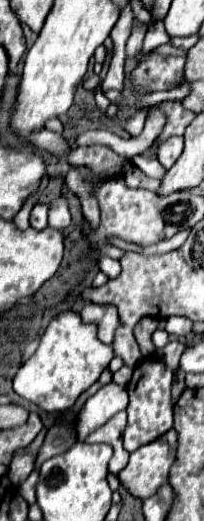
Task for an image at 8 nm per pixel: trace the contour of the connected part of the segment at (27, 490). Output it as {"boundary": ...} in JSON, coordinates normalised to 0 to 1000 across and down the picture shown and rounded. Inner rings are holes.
{"boundary":[[[167,902],[123,925],[103,927],[88,937],[88,946],[113,952],[118,960],[157,969],[176,964],[176,931],[191,921],[191,904]]]}

